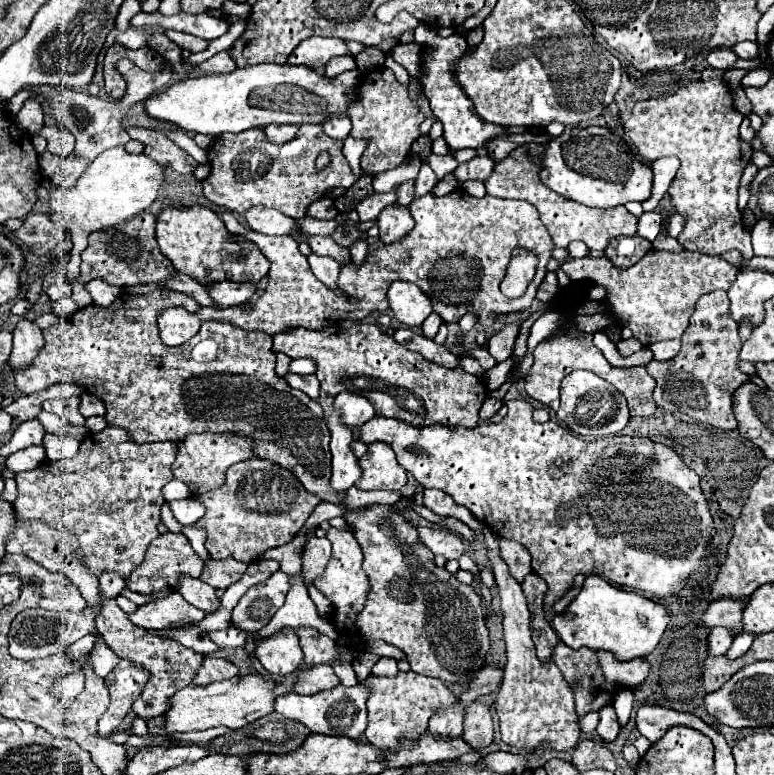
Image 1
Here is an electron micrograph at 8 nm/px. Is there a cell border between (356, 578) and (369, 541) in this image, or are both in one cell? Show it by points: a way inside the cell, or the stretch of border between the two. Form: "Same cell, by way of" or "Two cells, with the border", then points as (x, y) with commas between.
Two cells, with the border (351, 529), (361, 547), (363, 553), (362, 567), (371, 583), (365, 609), (361, 612), (360, 616), (357, 616), (357, 628), (359, 628), (361, 633)

